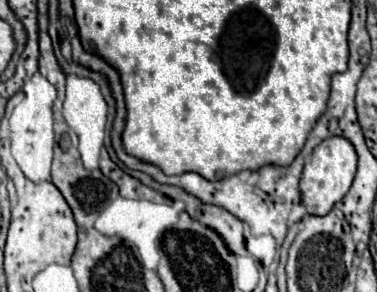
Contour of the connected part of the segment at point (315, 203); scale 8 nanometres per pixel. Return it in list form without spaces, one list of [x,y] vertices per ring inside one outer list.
[[[342,136],[326,138],[322,144],[318,144],[308,160],[304,164],[304,172],[300,178],[300,192],[302,192],[302,204],[306,206],[306,212],[312,216],[326,216],[336,202],[344,198],[344,194],[350,190],[350,184],[356,174],[356,150],[352,144]]]

